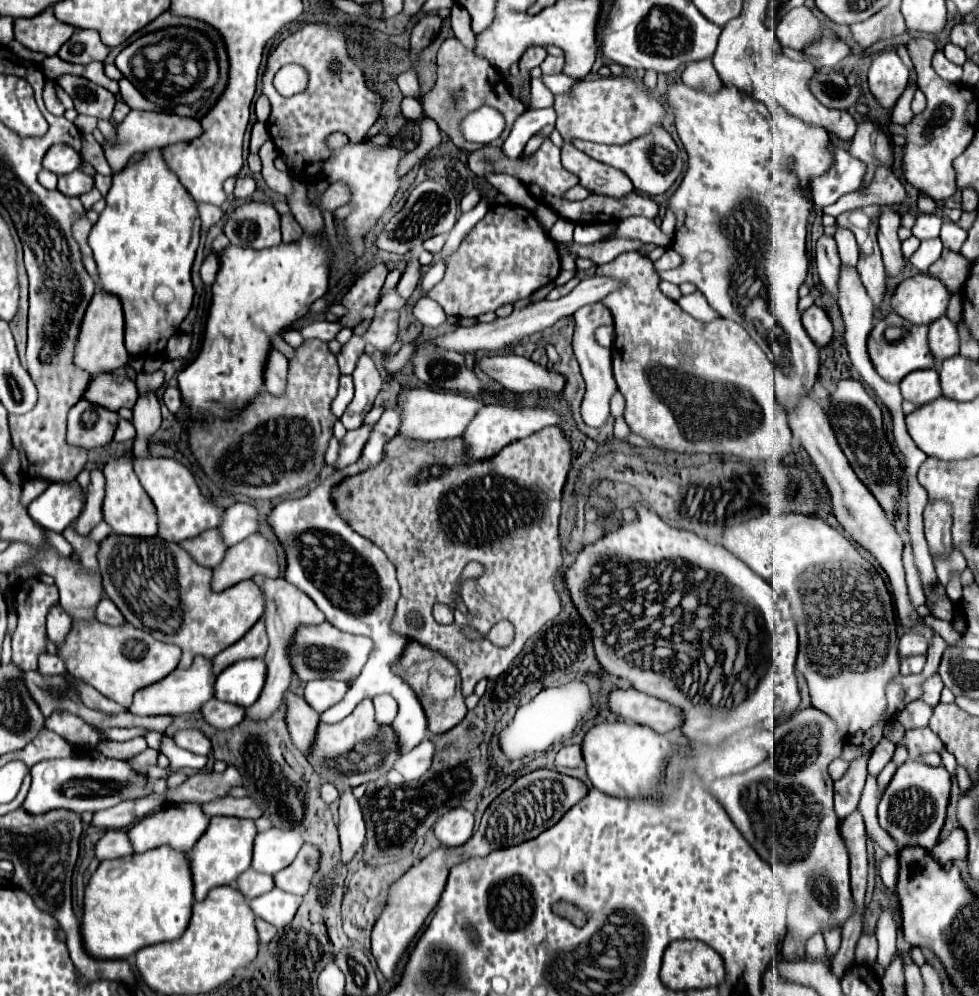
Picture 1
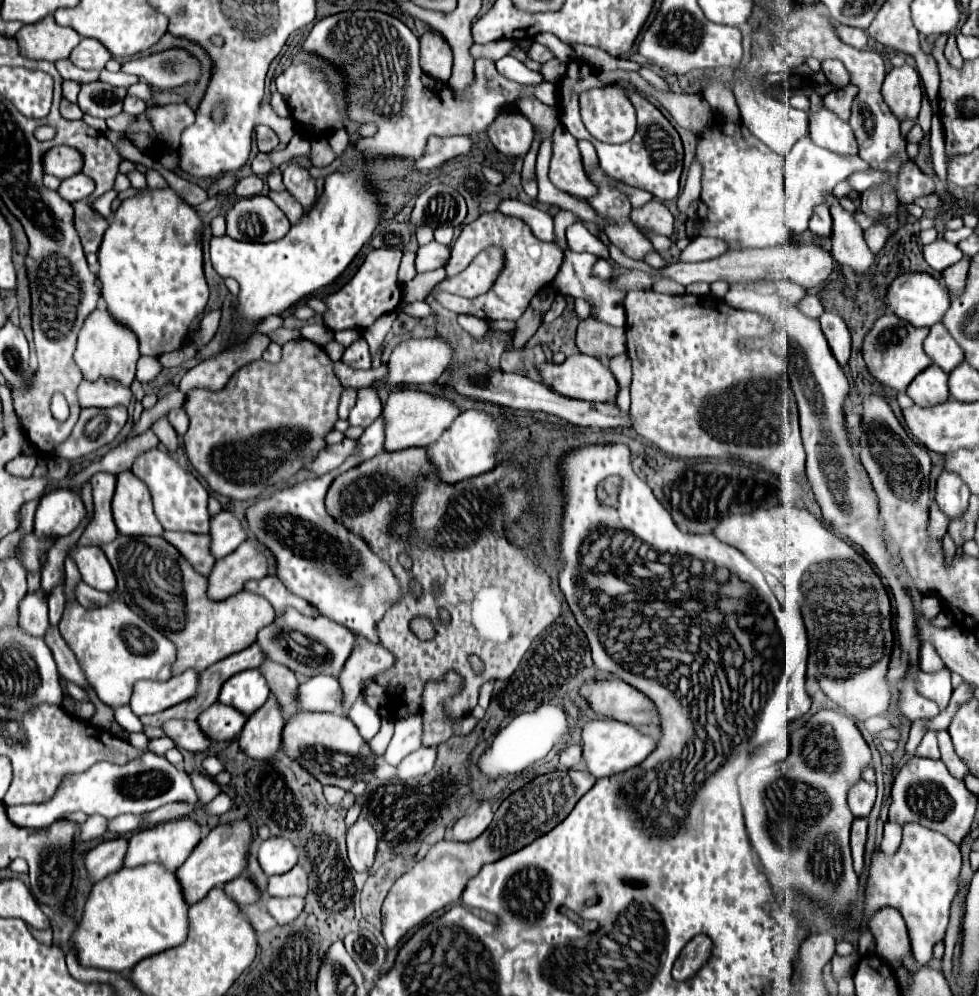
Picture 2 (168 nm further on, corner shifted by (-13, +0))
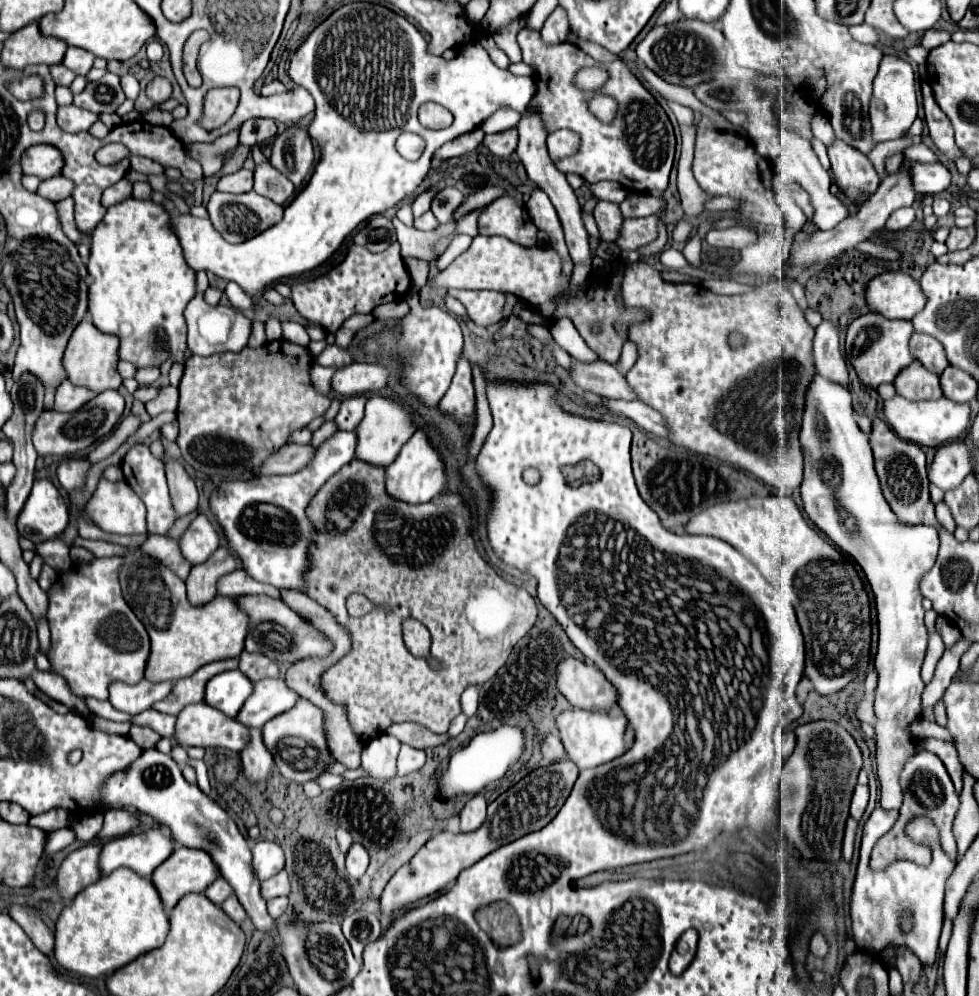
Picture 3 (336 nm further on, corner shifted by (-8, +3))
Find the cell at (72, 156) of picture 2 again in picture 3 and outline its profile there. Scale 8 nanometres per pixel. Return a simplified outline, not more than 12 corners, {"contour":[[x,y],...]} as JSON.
{"contour":[[32,145],[20,159],[24,175],[56,177],[64,167],[52,145]]}

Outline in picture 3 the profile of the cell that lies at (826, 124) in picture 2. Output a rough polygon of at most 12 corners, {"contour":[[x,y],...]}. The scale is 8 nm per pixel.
{"contour":[[840,139],[828,147],[834,183],[854,205],[880,185],[870,159]]}

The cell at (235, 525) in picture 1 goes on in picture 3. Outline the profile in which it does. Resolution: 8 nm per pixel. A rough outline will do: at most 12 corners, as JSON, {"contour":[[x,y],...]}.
{"contour":[[204,515],[180,535],[180,553],[204,563],[220,545],[220,531]]}

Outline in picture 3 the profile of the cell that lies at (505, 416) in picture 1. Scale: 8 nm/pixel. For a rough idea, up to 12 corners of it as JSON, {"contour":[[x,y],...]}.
{"contour":[[424,433],[386,467],[386,493],[428,503],[446,487],[444,463]]}

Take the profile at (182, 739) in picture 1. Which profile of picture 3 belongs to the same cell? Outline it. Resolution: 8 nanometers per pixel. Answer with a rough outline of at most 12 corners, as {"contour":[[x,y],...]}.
{"contour":[[154,709],[134,715],[132,725],[150,727],[160,737],[174,735],[176,717]]}

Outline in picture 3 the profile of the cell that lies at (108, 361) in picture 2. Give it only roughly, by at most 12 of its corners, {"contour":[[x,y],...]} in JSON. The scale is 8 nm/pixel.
{"contour":[[80,321],[62,359],[68,381],[118,389],[114,335]]}

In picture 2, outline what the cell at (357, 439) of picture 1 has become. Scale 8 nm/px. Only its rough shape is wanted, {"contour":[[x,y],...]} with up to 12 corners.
{"contour":[[357,440],[327,446],[309,466],[315,474],[335,470],[353,454]]}

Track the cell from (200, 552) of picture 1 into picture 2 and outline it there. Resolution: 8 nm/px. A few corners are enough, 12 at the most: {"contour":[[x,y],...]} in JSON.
{"contour":[[163,532],[167,542],[209,576],[215,558],[207,534]]}

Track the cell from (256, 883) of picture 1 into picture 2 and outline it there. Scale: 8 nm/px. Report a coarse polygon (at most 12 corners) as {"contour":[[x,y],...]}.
{"contour":[[247,876],[231,880],[225,892],[239,904],[263,900],[259,886]]}

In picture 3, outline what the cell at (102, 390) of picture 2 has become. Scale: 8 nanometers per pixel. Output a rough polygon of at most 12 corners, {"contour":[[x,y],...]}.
{"contour":[[62,381],[52,411],[76,411],[96,393]]}

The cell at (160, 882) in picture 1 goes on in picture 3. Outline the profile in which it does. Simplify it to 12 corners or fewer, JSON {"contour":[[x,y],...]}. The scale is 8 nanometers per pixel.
{"contour":[[116,869],[56,921],[66,971],[110,975],[162,947],[150,879]]}

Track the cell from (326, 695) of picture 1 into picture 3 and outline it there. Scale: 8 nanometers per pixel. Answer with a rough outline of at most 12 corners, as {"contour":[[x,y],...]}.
{"contour":[[284,679],[254,683],[236,721],[262,727],[298,695]]}

